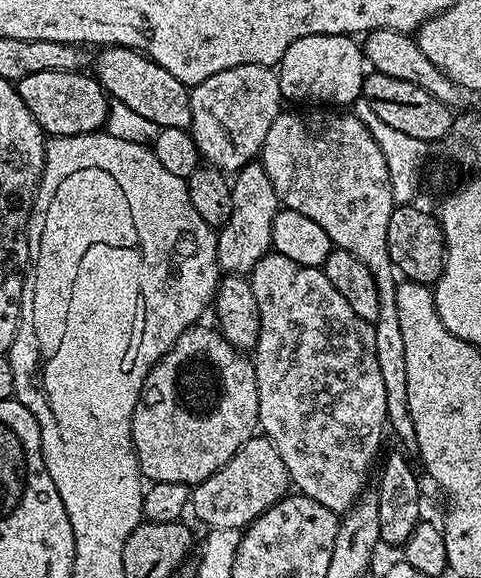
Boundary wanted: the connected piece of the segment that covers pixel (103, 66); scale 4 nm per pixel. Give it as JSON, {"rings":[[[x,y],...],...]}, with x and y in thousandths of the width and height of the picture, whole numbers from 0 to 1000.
{"rings":[[[266,80],[214,81],[195,118],[195,131],[208,149],[239,175],[268,182],[279,194],[320,208],[320,215],[345,221],[391,225],[399,215],[393,166],[397,157],[366,131],[345,123],[310,97]]]}

